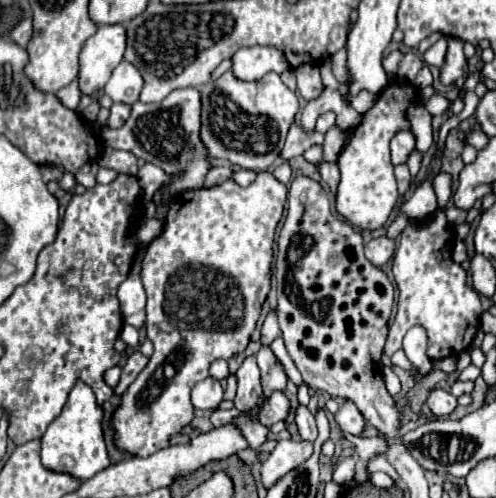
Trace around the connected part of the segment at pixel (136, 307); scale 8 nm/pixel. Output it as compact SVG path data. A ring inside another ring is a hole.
M130 272L130 276L118 288L118 300L122 306L124 322L136 328L142 328L146 322L146 294L140 282L140 272Z

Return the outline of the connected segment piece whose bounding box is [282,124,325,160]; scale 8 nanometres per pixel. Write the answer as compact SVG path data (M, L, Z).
M294 124L288 132L284 150L282 150L282 158L290 160L294 156L302 156L310 146L321 145L324 141L324 134L320 132L302 132L302 128L298 124Z

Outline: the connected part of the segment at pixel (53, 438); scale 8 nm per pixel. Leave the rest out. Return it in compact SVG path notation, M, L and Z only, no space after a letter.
M82 380L76 382L72 392L68 394L68 402L64 404L60 416L48 426L40 442L42 442L40 454L42 466L52 472L66 472L80 482L92 478L96 472L110 466L102 442L102 408L96 404L96 396L92 388L88 388L88 384L84 384Z

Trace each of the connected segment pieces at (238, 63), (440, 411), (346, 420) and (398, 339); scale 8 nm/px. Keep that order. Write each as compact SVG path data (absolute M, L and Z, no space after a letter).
M244 46L238 48L230 60L232 74L244 82L260 80L268 72L282 74L284 70L290 68L288 62L284 60L284 54L272 46Z
M432 388L432 390L428 392L426 404L428 404L428 408L430 408L430 412L432 412L434 416L446 416L446 414L452 414L454 408L458 406L456 398L454 398L450 392L442 390L442 388Z
M346 400L340 406L340 410L336 412L334 418L336 418L342 432L348 432L348 434L354 434L354 436L360 436L364 432L364 426L366 426L364 416L362 416L362 412L356 408L356 404L352 400Z
M438 174L434 178L434 190L438 196L438 210L426 218L422 228L408 226L400 236L400 246L396 248L392 260L392 274L398 286L398 312L390 324L386 340L386 356L392 356L402 348L402 338L412 326L422 326L428 332L428 356L432 360L442 360L448 356L458 356L466 352L480 328L480 298L478 292L466 286L466 272L452 260L452 226L444 218L444 206L452 196L450 176Z

